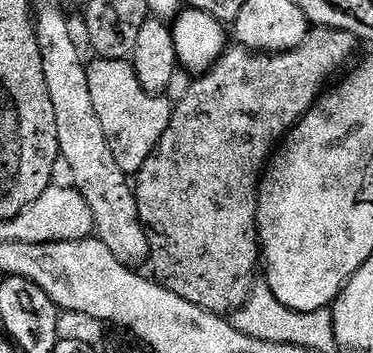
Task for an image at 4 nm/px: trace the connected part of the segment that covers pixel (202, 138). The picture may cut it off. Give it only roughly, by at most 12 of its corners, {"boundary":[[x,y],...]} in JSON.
{"boundary":[[356,37],[227,47],[133,185],[153,279],[233,314],[258,186]]}

